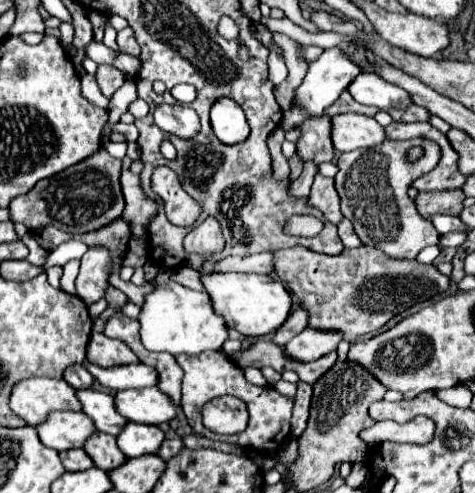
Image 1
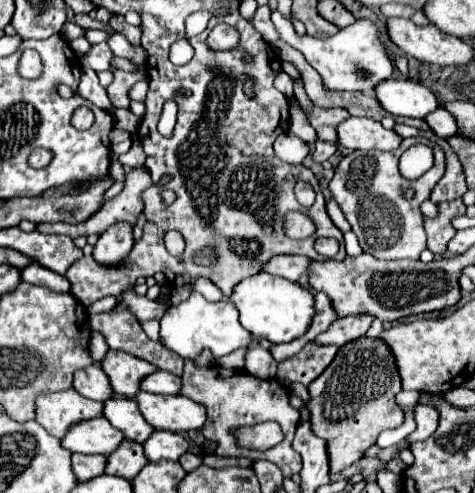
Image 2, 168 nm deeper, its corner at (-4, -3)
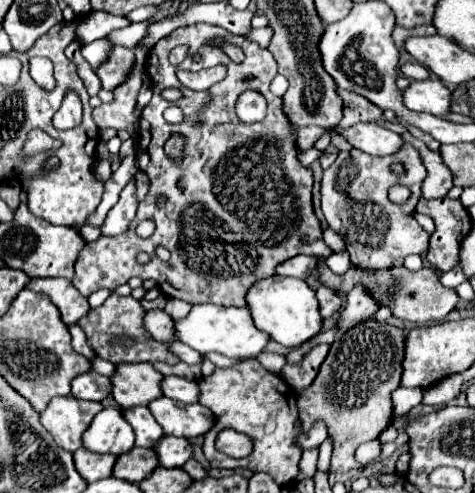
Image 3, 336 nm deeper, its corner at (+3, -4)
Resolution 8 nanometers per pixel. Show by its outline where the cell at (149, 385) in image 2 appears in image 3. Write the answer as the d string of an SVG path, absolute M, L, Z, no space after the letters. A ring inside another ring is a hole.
M166 376L162 382L162 394L166 398L184 402L184 404L194 404L198 402L200 396L200 388L196 382L180 378L180 376Z

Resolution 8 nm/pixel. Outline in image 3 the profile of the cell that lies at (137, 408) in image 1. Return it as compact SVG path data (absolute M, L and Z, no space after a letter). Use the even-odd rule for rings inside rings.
M162 396L148 408L156 418L156 422L164 428L164 432L172 436L184 436L184 438L204 436L214 426L214 414L202 404L184 406Z

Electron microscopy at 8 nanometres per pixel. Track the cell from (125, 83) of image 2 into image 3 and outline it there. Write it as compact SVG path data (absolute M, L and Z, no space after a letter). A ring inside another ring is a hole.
M136 64L136 70L132 70L132 78L120 86L120 90L114 92L112 104L102 104L92 110L92 120L98 128L114 128L114 130L128 130L134 134L138 128L138 118L134 114L136 110L136 98L142 88L140 78L140 64Z

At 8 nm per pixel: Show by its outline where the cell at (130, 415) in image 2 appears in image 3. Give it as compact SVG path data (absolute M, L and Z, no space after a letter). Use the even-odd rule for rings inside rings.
M136 406L136 410L124 410L124 416L136 432L136 446L152 448L164 436L162 426L154 420L154 416L150 414L148 408Z

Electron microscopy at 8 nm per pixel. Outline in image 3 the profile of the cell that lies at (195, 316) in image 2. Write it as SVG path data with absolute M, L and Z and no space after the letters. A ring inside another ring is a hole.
M218 304L192 306L192 312L184 320L176 322L176 334L184 344L192 346L200 354L220 352L228 358L256 358L260 352L264 352L270 340L266 332L254 326L248 308L226 308Z

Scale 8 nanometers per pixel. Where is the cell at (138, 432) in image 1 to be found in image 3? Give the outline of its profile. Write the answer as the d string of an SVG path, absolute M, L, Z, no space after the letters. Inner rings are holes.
M164 436L154 450L164 468L182 468L192 458L192 444L178 436Z

